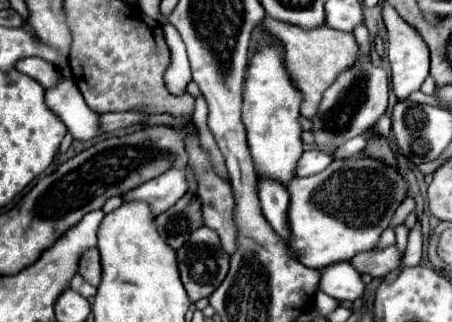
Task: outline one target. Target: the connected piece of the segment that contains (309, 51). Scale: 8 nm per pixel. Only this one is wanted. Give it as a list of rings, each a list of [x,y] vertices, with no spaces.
[[[262,19],[262,29],[278,39],[284,47],[284,61],[288,67],[288,75],[292,75],[292,83],[296,83],[296,89],[302,93],[302,105],[300,113],[308,119],[312,119],[318,111],[322,93],[334,83],[334,79],[340,75],[340,71],[348,69],[358,59],[358,47],[354,41],[354,35],[348,35],[346,31],[336,31],[328,25],[314,27],[314,31],[304,31],[300,27],[292,27],[290,23],[276,21],[276,19]]]

